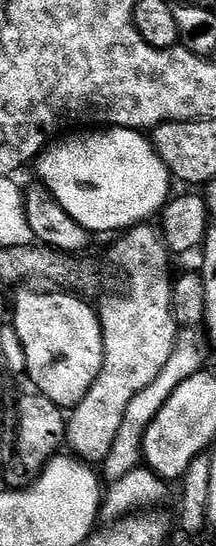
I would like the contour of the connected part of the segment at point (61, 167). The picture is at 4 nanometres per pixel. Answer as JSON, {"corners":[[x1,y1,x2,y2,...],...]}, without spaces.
{"corners":[[113,133,115,135,93,135,90,139,69,139,62,147,57,147,53,152,42,154,41,175,44,186,49,188,50,193,63,205,68,213,79,226,86,227,91,233,97,231,124,232,149,221,153,214,163,212,166,204,171,199,169,193,169,174,171,168,156,146,153,147,141,133]]}

